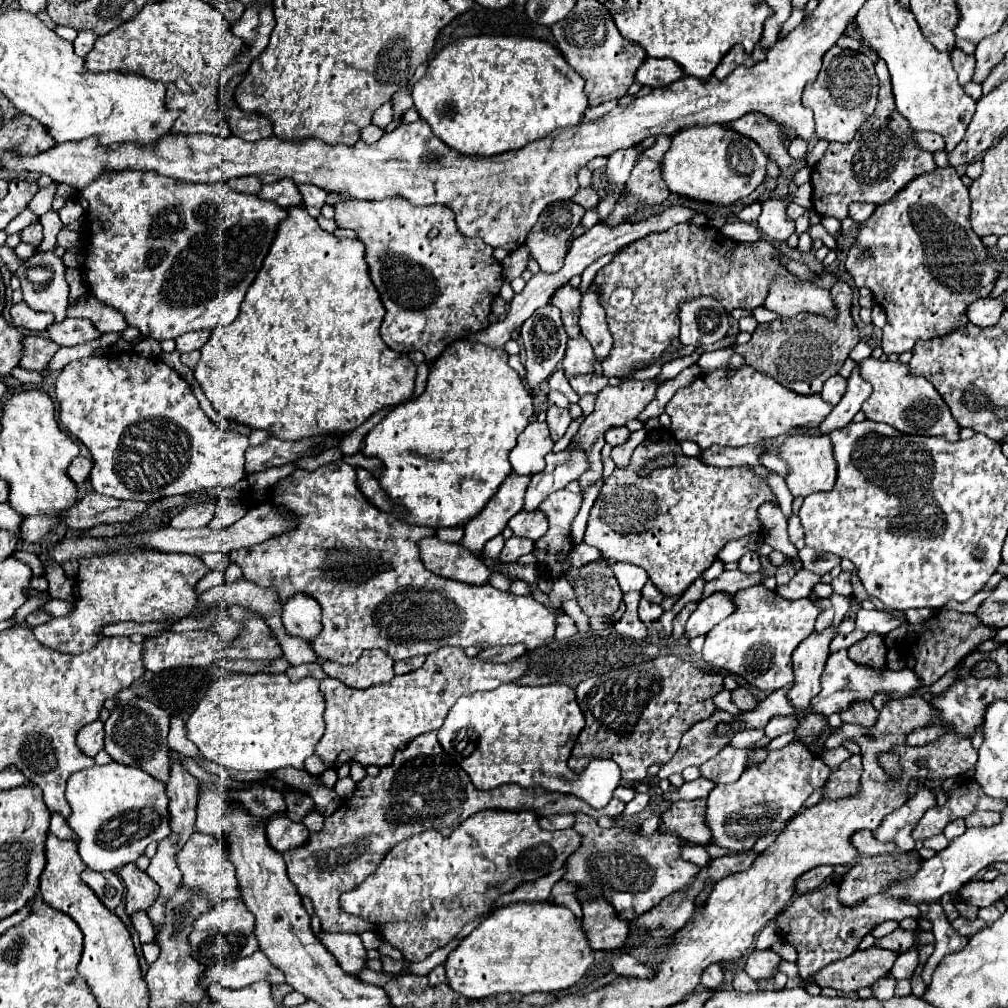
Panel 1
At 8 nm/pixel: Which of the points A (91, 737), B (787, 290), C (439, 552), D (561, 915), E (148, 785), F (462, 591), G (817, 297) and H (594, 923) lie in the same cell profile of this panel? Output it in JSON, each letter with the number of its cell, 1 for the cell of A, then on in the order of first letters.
{"A":1,"B":2,"C":3,"D":4,"E":5,"F":6,"G":2,"H":7}

